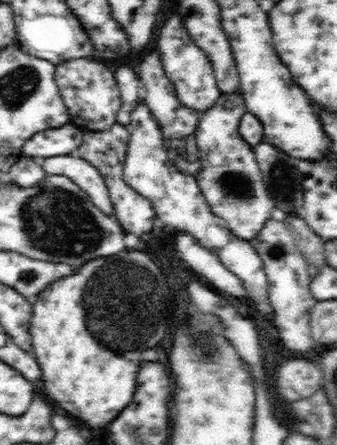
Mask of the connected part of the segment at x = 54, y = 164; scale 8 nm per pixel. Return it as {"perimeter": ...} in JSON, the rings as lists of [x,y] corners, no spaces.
{"perimeter":[[[52,156],[44,160],[42,168],[48,175],[62,175],[76,184],[87,196],[92,196],[96,208],[108,215],[113,214],[113,204],[99,170],[82,158]]]}

